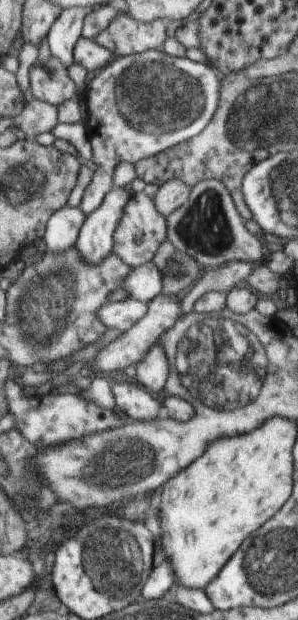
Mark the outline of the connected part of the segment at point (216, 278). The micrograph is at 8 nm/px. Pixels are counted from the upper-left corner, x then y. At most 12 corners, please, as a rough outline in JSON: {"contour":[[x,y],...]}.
{"contour":[[231,262],[205,272],[179,302],[181,314],[193,311],[207,292],[227,294],[246,285],[256,266]]}

